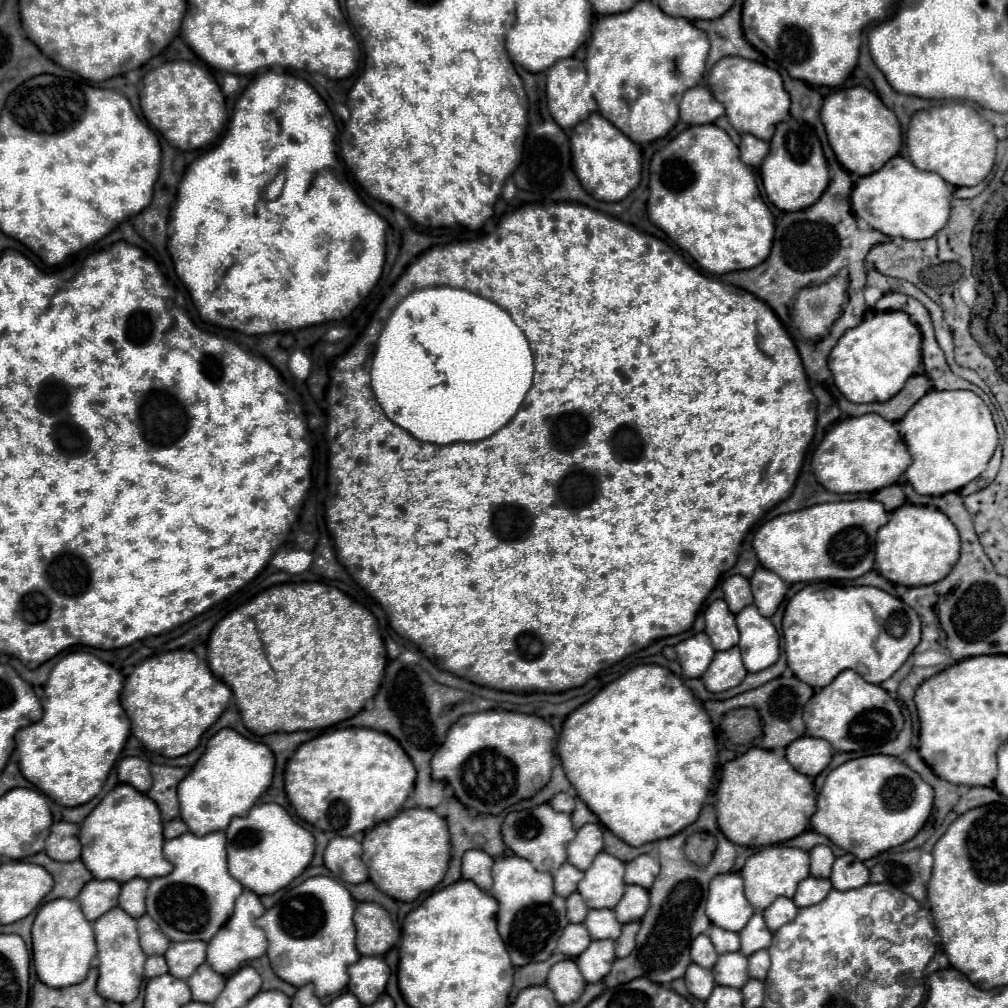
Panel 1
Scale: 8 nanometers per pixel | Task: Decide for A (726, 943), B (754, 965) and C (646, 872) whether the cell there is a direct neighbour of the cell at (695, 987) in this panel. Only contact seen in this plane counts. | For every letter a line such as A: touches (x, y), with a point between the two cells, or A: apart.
A: apart
B: apart
C: apart

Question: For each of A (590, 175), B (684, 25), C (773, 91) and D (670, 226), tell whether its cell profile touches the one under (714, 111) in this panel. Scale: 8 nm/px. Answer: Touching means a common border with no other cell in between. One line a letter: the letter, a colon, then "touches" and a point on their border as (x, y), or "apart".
A: apart
B: touches (683, 95)
C: touches (715, 98)
D: touches (700, 124)

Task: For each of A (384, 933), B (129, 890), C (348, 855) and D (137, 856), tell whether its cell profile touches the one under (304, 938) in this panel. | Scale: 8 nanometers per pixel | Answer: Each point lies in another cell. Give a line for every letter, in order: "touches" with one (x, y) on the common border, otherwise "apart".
A: touches (355, 930)
B: apart
C: touches (337, 879)
D: apart

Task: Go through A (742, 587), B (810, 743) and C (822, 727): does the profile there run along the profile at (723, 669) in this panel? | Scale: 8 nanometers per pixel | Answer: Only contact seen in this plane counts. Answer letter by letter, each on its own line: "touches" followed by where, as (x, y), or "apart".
A: apart
B: apart
C: apart

